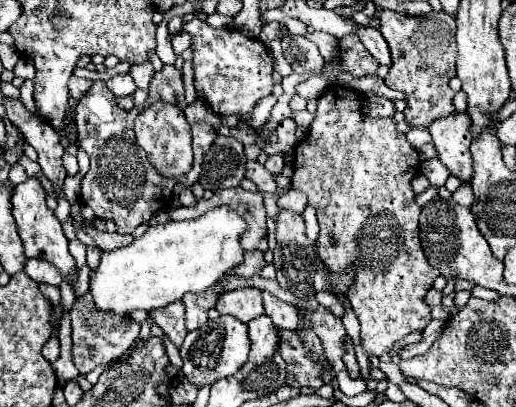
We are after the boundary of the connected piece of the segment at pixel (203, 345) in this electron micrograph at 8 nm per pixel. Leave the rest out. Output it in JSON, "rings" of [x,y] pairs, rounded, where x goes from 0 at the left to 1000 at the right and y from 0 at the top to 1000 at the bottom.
{"rings":[[[426,776],[422,786],[403,786],[391,806],[364,816],[357,845],[349,855],[353,875],[353,924],[376,943],[380,953],[411,948],[426,929],[453,924],[465,899],[481,880],[481,806],[461,781],[450,776]]]}

